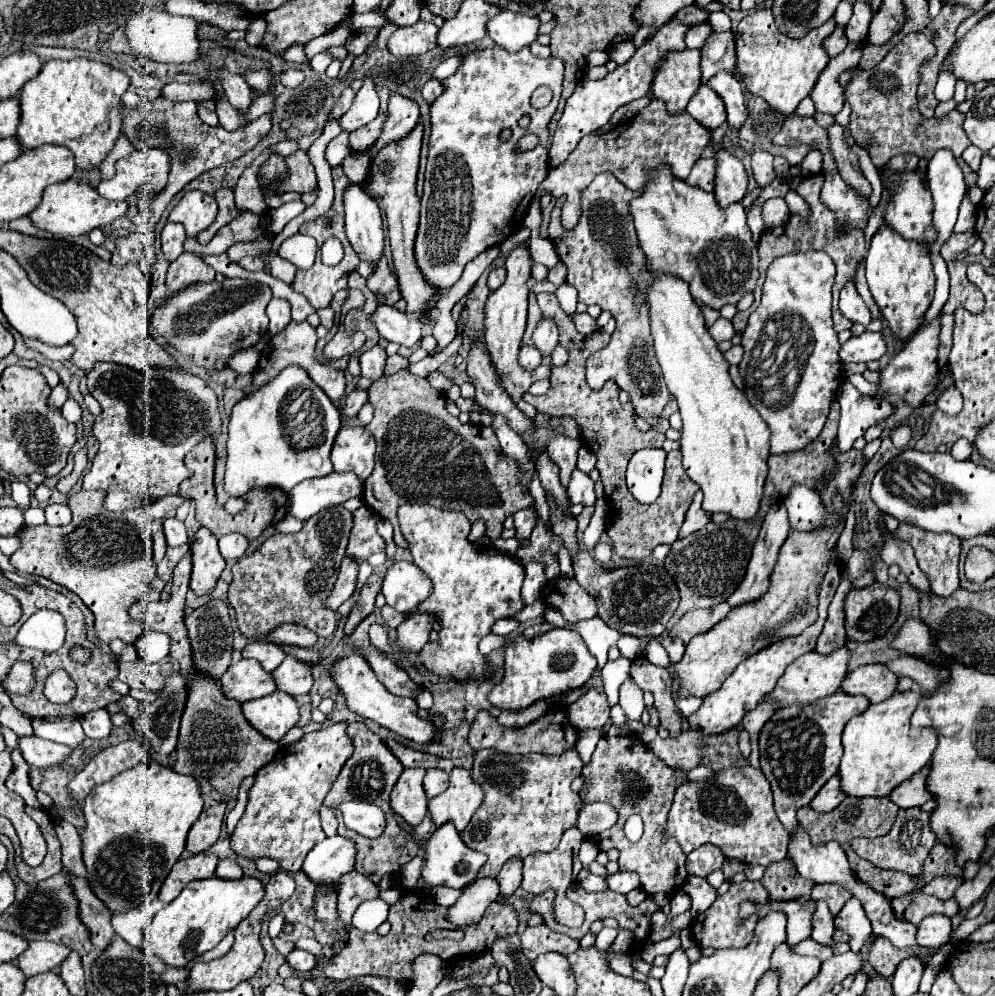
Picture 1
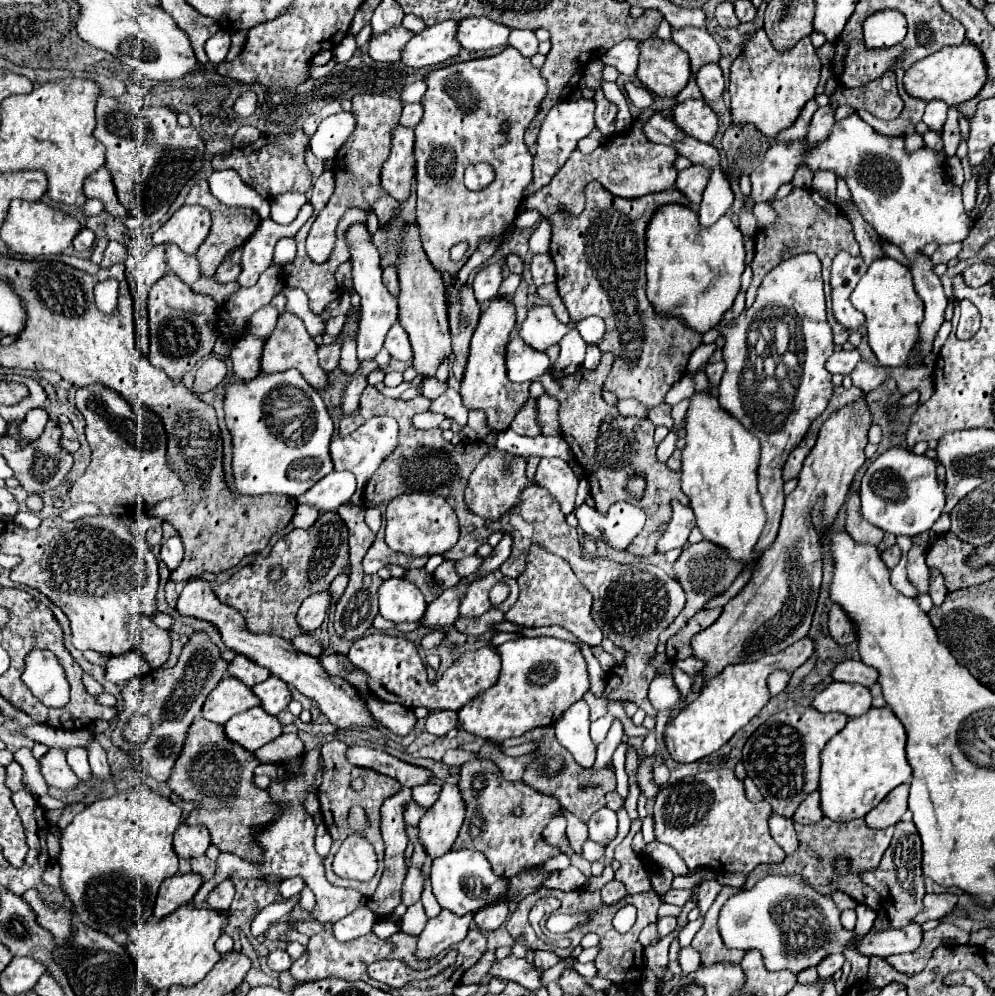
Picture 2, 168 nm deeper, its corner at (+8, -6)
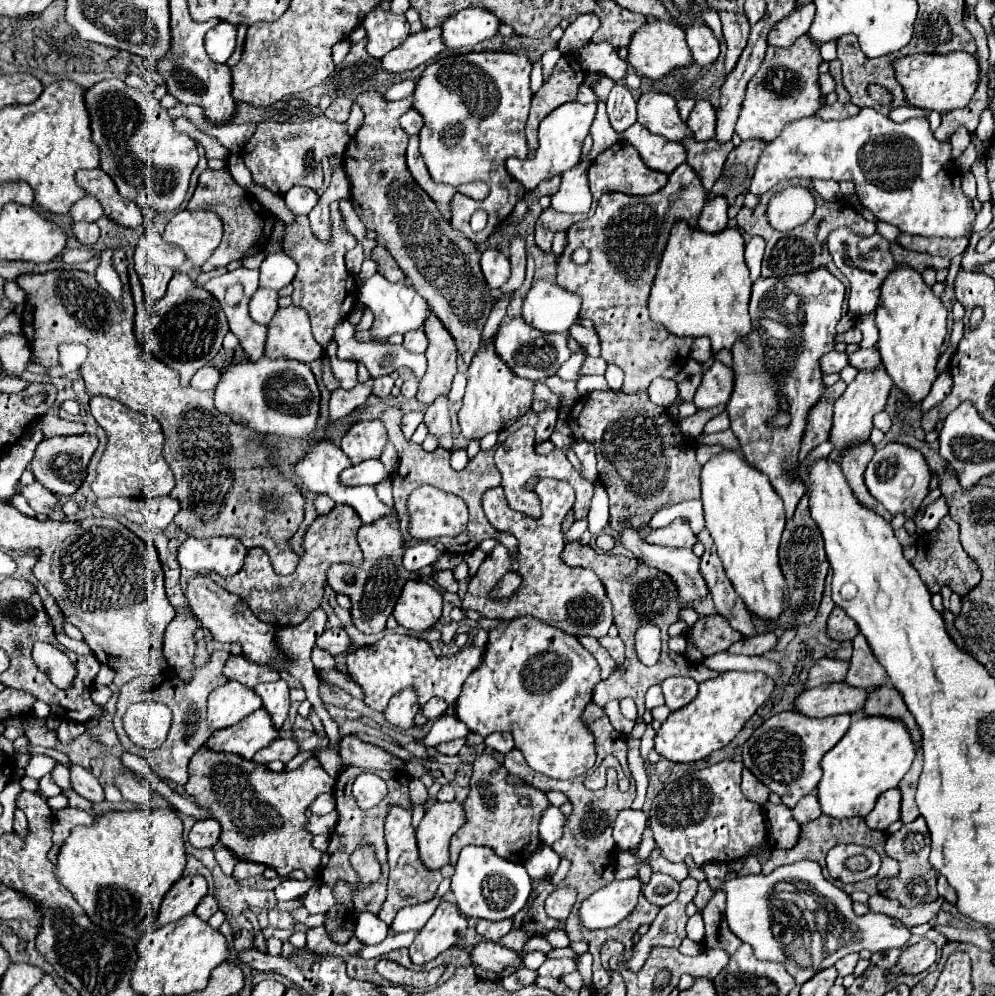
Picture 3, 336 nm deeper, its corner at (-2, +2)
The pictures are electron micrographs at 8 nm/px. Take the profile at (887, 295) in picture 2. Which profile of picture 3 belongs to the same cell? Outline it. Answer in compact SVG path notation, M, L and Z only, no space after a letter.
M896 264L880 288L880 304L876 308L876 326L880 330L878 350L886 372L894 384L912 400L920 402L936 380L936 362L946 336L946 308L924 284L922 274L906 264Z

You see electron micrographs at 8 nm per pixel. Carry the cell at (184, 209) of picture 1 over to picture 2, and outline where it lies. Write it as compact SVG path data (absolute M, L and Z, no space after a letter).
M182 206L164 226L154 232L152 242L176 244L182 252L194 256L210 232L210 212L200 206Z

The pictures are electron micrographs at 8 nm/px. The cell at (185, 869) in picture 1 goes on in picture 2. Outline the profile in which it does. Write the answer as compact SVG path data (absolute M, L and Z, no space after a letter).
M190 872L190 874L176 874L176 876L164 880L164 884L158 890L154 916L158 920L162 920L164 916L172 914L180 906L188 904L194 898L194 894L198 892L200 886L202 886L202 878L198 874L194 874L194 872Z

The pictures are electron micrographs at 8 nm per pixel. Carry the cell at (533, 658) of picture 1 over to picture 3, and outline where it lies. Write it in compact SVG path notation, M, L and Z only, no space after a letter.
M516 618L516 620L512 620L512 622L508 622L508 624L500 626L500 628L490 630L490 640L488 640L488 644L486 644L484 662L480 664L478 670L474 670L474 672L468 676L466 684L462 686L462 694L460 694L458 702L456 702L456 716L458 716L458 720L462 720L462 722L466 724L466 728L468 728L470 732L476 732L476 734L480 734L480 736L488 736L488 734L492 734L492 732L510 732L510 734L514 736L516 748L522 750L522 754L524 754L524 758L526 758L526 762L528 762L528 766L530 766L532 770L536 770L536 772L540 772L540 774L544 774L544 776L550 776L550 778L568 780L568 778L576 778L576 776L586 774L586 772L594 766L594 762L596 762L594 738L592 738L590 730L586 728L586 724L580 722L580 716L582 716L584 706L592 700L592 690L594 690L594 686L596 686L598 682L600 682L600 666L598 666L596 658L578 642L576 636L570 636L570 634L566 634L566 632L562 632L562 630L558 630L558 628L542 622L542 620L536 620L536 618Z

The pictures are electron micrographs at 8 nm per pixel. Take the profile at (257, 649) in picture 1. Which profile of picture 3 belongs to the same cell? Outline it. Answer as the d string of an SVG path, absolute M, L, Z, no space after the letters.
M244 654L230 656L228 658L228 662L224 666L224 676L228 676L230 680L242 682L248 688L256 688L262 682L274 682L274 680L280 678L278 670L268 668L268 666L260 666L260 664L254 664Z

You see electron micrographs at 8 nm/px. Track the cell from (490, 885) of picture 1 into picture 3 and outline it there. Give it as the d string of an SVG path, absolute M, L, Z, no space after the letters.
M440 902L432 918L412 942L410 960L414 964L426 964L434 960L438 954L452 948L466 934L466 928L468 922L458 912L458 906L452 902Z

